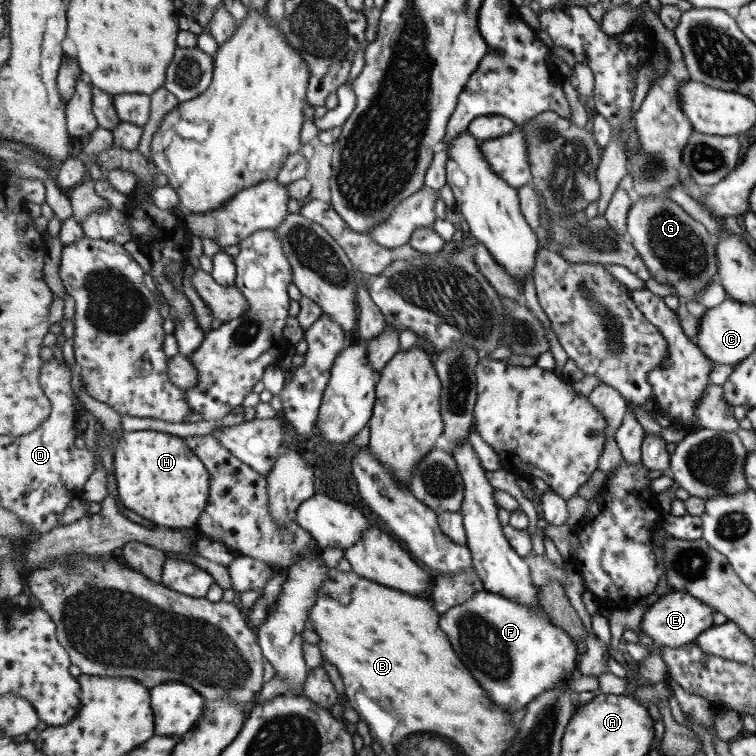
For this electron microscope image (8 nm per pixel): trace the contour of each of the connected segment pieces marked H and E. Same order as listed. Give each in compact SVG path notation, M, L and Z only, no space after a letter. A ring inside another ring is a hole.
M154 430L125 431L117 450L115 468L119 492L127 508L151 518L159 527L190 529L197 527L199 516L210 500L211 475L205 463L185 443L183 437Z
M671 590L646 609L637 631L643 631L652 636L659 647L685 646L697 641L703 632L714 625L715 612L713 606L700 601L692 594Z

